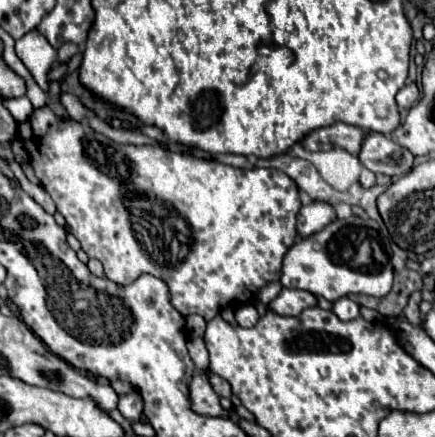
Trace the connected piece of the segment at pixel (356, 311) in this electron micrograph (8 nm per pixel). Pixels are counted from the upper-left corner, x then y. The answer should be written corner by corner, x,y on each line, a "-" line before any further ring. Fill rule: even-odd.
342,297
332,303
332,313
342,321
352,321
352,319
360,317
360,307
354,301
350,301
348,297

